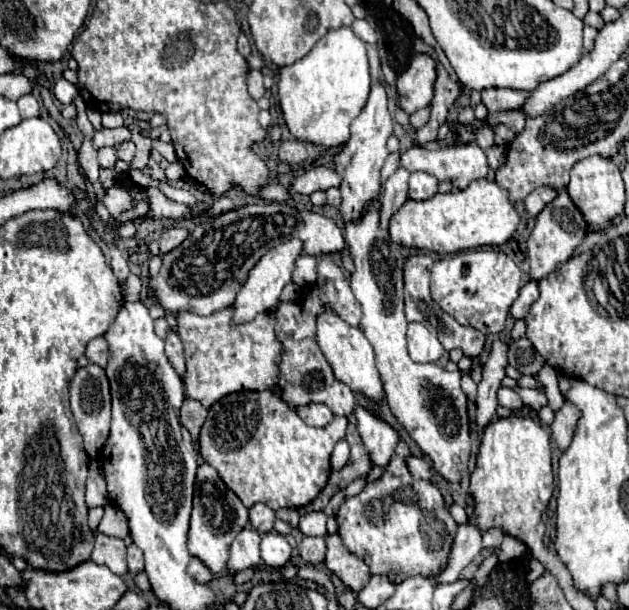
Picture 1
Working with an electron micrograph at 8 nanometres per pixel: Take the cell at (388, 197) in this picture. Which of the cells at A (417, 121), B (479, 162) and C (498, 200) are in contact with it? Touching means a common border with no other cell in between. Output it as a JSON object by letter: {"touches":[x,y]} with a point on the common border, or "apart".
{"A":"apart","B":{"touches":[405,168]},"C":{"touches":[395,213]}}

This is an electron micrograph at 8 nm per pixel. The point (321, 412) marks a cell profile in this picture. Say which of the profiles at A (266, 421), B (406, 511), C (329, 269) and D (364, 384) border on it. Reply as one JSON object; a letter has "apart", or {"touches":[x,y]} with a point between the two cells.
{"A":{"touches":[310,424]},"B":"apart","C":{"touches":[320,403]},"D":"apart"}

